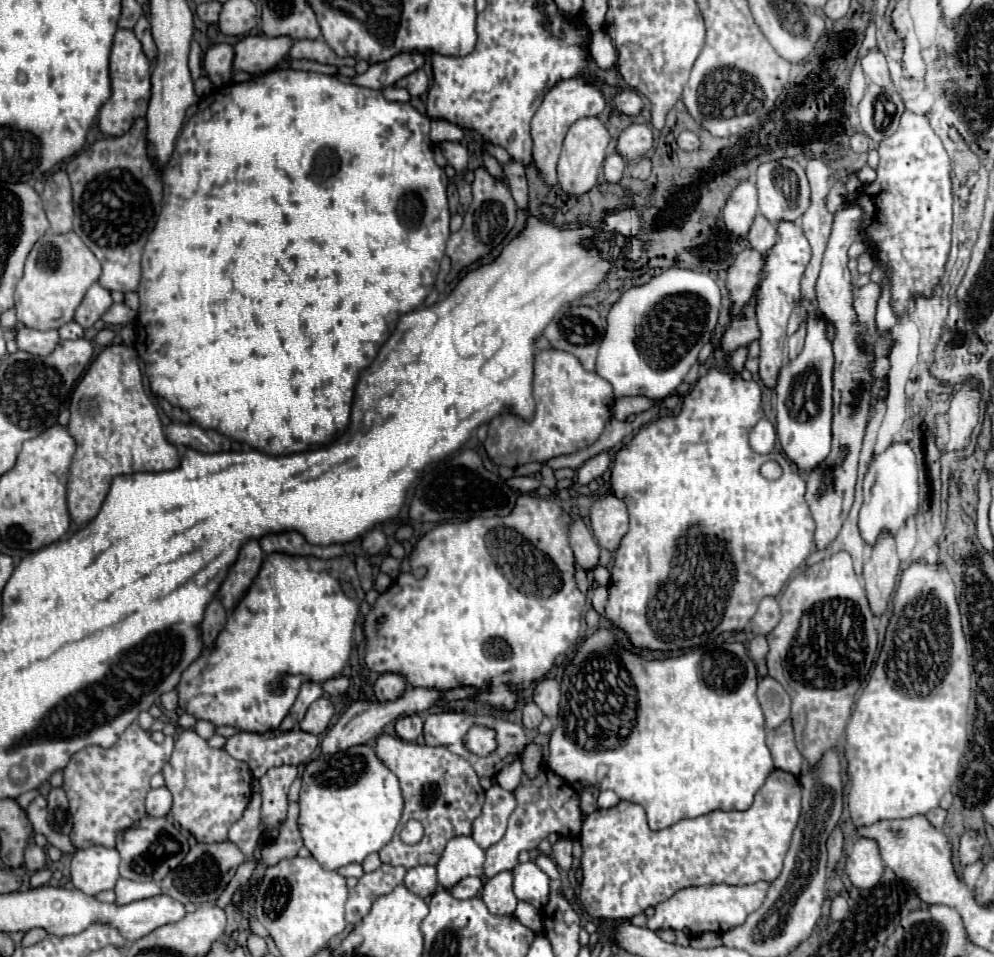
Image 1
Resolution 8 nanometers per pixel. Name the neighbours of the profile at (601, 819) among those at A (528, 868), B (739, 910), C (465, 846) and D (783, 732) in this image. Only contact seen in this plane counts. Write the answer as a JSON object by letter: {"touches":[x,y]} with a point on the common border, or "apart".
{"A":"apart","B":{"touches":[711,884]},"C":"apart","D":{"touches":[787,771]}}

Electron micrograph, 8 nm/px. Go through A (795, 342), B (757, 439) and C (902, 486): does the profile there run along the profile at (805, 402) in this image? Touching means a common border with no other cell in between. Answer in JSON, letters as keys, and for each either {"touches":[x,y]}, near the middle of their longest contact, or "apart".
{"A":{"touches":[802,344]},"B":{"touches":[776,434]},"C":"apart"}

